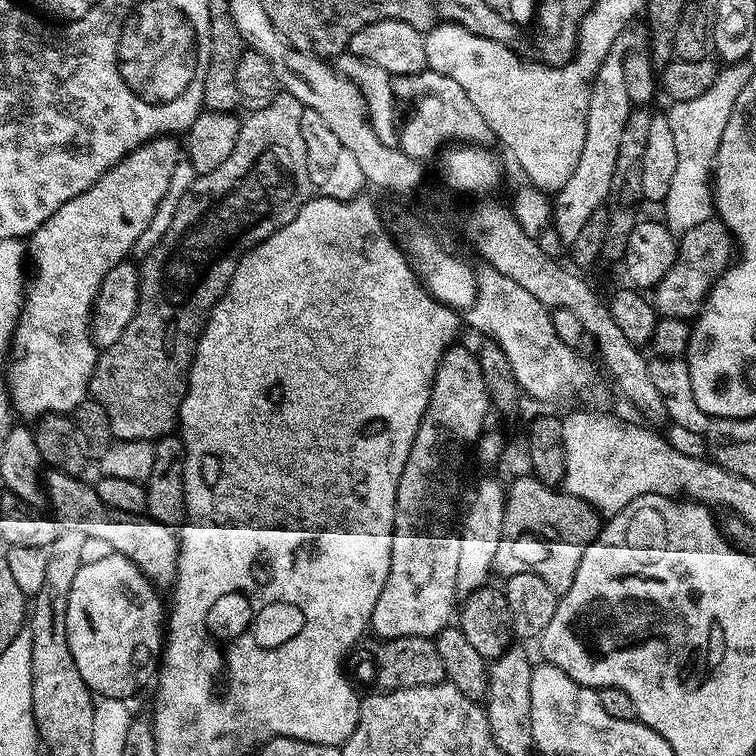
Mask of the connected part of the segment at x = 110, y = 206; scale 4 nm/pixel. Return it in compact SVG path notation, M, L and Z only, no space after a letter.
M157 136L148 140L133 152L121 158L116 165L90 190L70 198L62 210L58 210L38 230L33 232L26 244L26 256L30 261L30 283L24 293L24 306L16 319L16 329L8 349L8 403L17 417L25 416L35 422L49 412L75 413L83 400L89 399L88 383L96 365L98 349L88 329L88 317L92 314L92 301L102 286L102 278L110 274L114 266L129 259L128 251L135 249L142 230L150 226L166 190L170 190L170 178L174 178L174 166L182 159L182 144L172 136Z

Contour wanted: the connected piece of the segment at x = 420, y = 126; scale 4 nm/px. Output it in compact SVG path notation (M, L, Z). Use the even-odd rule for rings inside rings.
M425 70L409 76L395 77L392 88L394 96L400 102L404 102L407 96L420 96L408 116L408 121L405 124L403 121L398 128L398 147L407 156L423 161L424 156L435 157L438 149L449 142L467 142L481 146L493 143L494 137L486 118L478 114L478 106L470 102L470 94L466 94L466 90L462 90L462 86L454 82L454 78L441 72Z

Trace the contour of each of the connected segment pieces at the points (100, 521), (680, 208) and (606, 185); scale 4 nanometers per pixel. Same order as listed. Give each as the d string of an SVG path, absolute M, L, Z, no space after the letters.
M45 471L42 476L42 492L46 497L46 504L48 500L49 506L52 507L51 515L59 520L65 529L73 528L74 531L80 532L81 537L102 538L104 541L110 542L113 553L117 556L125 556L127 560L134 562L134 566L138 566L138 570L146 579L152 581L157 589L167 589L176 581L180 541L173 525L163 524L144 514L117 514L113 508L107 508L103 504L91 483L87 484L84 478L71 476L65 472Z
M728 70L725 76L723 73L714 82L710 90L706 90L706 94L683 101L682 106L667 109L670 130L674 130L674 146L678 150L678 166L674 170L674 182L670 182L670 194L666 194L662 208L665 216L663 219L674 234L684 233L713 219L712 183L718 146L722 142L722 130L726 130L730 110L734 110L734 102L744 81L745 77L739 76L736 70Z
M613 50L604 57L602 66L592 79L586 114L586 142L582 142L582 154L578 157L578 166L574 166L574 174L566 178L566 186L562 186L554 196L551 223L568 246L571 246L574 238L578 238L590 214L594 214L594 210L598 210L610 194L610 178L614 178L614 162L618 159L622 130L626 130L626 118L634 107L630 94L626 94L624 58L623 51Z

